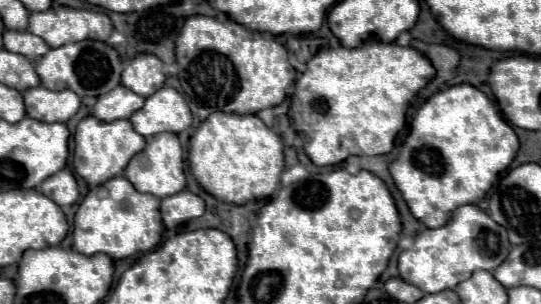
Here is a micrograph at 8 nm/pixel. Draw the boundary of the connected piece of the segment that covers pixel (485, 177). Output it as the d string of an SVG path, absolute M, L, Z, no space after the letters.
M469 83L453 85L443 91L431 95L415 119L411 121L411 131L397 155L397 159L389 165L389 173L407 201L415 219L419 219L426 227L441 227L449 221L451 213L467 203L479 203L485 193L491 189L501 171L505 171L515 153L519 149L519 139L509 123L503 119L495 101L491 101L483 91Z

